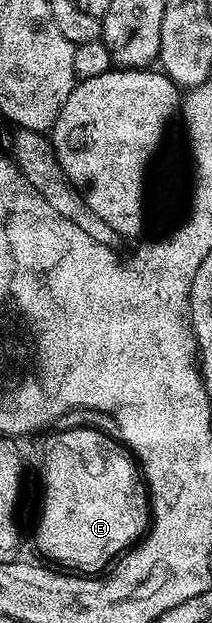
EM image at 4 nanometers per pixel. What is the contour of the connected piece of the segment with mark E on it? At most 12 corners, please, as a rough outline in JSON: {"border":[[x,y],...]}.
{"border":[[89,426],[51,435],[35,542],[100,575],[146,533],[138,463]]}

